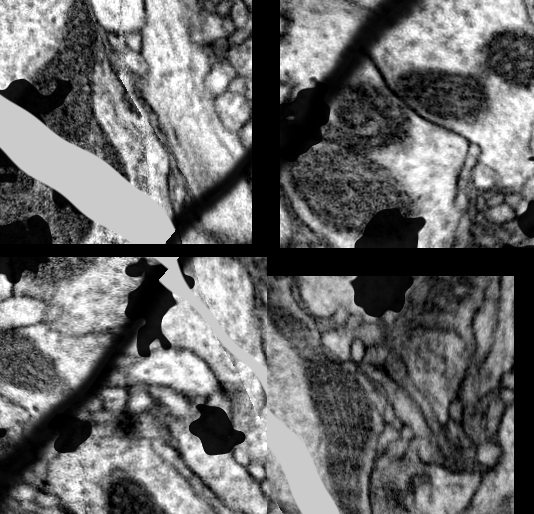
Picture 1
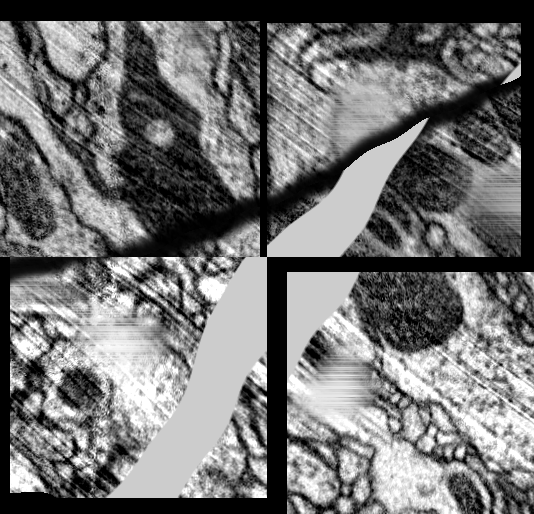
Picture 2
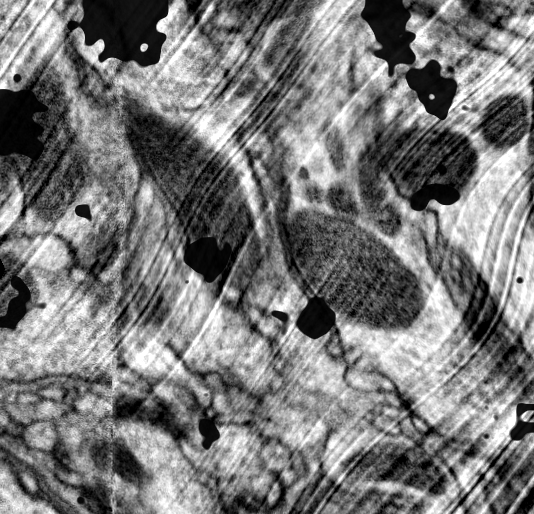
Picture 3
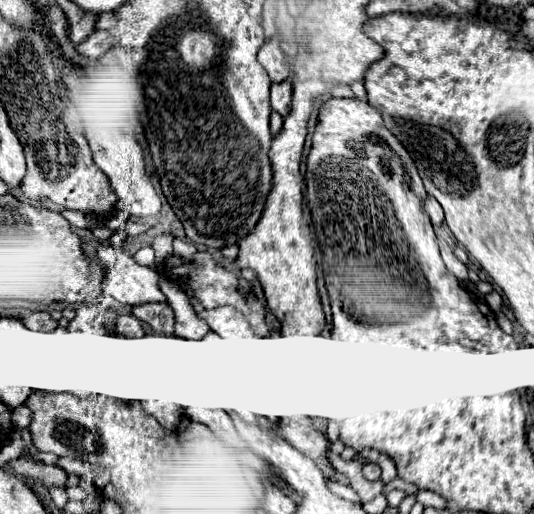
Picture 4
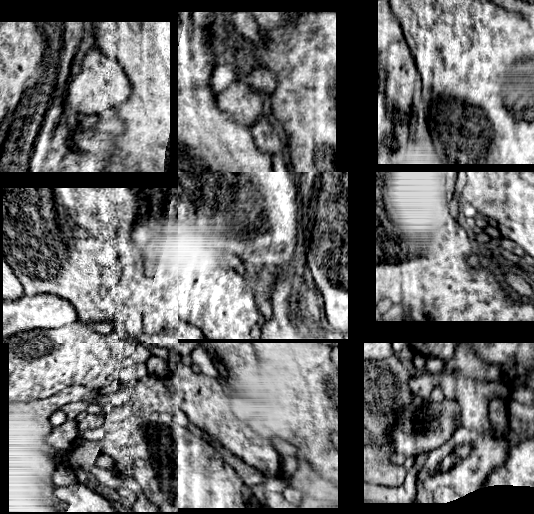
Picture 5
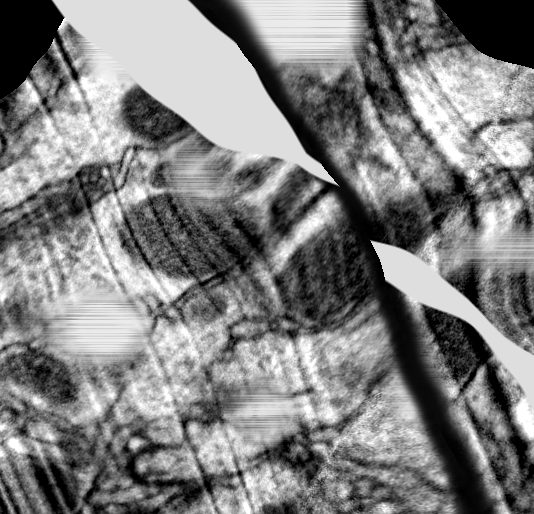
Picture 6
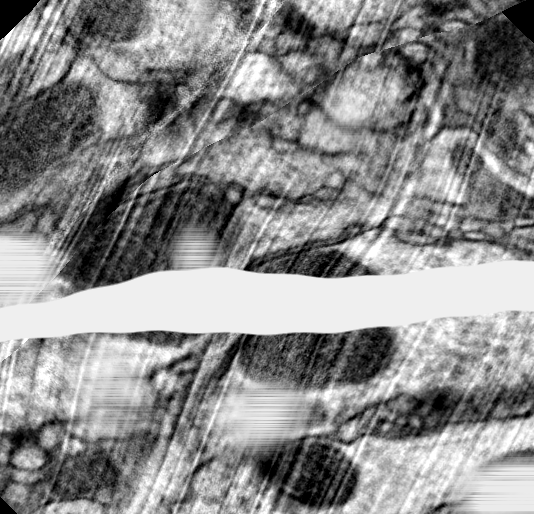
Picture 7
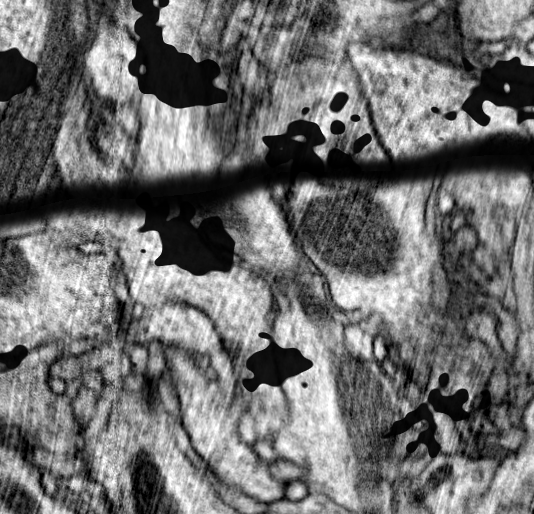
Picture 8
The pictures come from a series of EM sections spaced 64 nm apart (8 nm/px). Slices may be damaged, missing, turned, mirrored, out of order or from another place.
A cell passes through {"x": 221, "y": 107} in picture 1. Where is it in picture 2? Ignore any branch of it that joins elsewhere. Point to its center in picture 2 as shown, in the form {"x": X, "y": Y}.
{"x": 243, "y": 117}

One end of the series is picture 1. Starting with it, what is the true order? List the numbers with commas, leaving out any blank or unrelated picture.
1, 8, 5, 6, 3, 7, 4, 2

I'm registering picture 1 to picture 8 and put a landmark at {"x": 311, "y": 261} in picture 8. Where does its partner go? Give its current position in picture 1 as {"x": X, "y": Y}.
{"x": 306, "y": 225}

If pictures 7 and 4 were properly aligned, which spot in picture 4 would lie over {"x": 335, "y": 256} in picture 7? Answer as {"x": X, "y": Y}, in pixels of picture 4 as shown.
{"x": 350, "y": 304}

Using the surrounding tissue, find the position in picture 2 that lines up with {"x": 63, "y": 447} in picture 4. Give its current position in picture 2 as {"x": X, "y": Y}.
{"x": 73, "y": 408}

